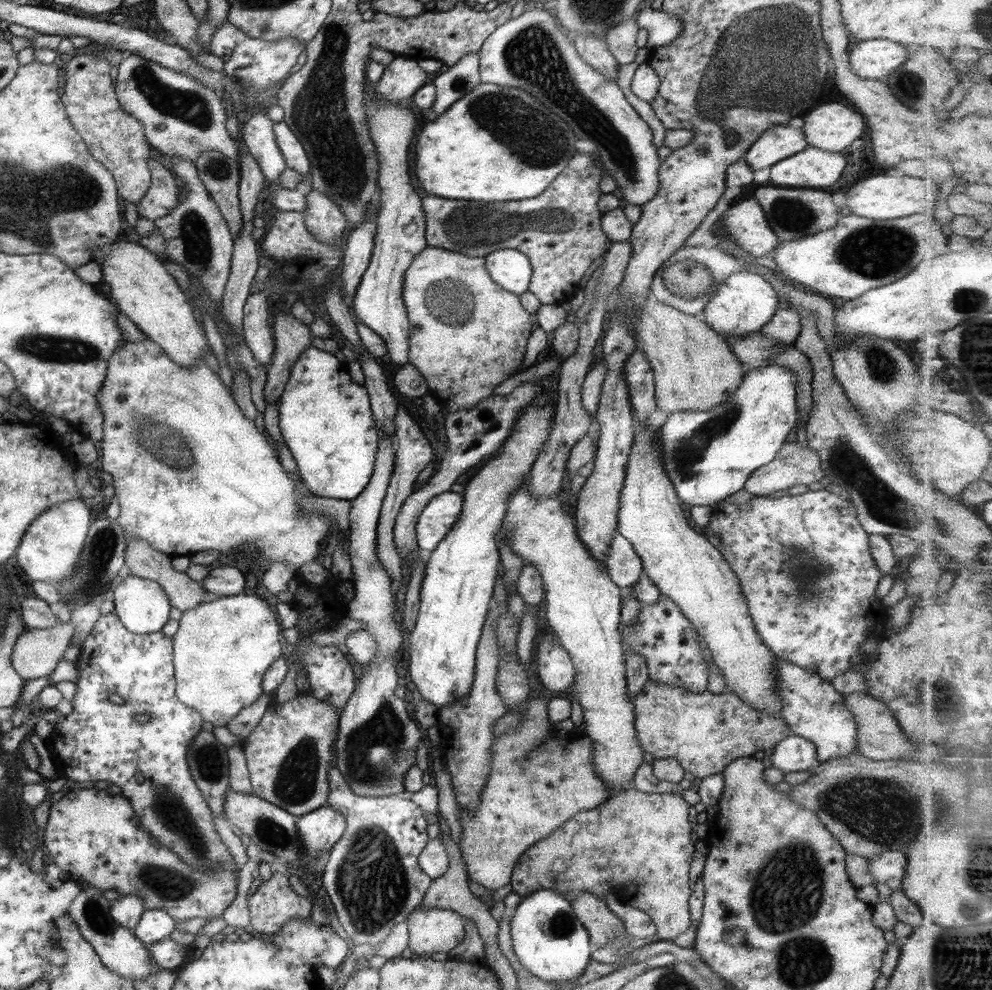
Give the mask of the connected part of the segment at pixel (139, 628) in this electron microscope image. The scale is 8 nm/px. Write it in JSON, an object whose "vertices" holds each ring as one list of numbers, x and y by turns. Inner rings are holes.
{"vertices":[[127,574,112,592,112,600,122,625,133,634,153,634,161,632,170,621,171,603,159,582,136,575]]}

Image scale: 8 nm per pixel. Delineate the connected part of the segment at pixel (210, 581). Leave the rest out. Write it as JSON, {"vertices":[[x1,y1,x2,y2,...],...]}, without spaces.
{"vertices":[[216,564,201,583,210,597,220,598,245,593,245,573,230,564]]}

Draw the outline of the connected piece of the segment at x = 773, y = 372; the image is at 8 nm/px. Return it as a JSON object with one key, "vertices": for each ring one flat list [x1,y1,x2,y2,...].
{"vertices":[[770,365,746,370,734,394,719,405,705,411,678,411,669,414,666,423,658,427,654,435,657,436,655,442,663,469,681,502,710,507,744,489,747,478,757,468,766,466,776,458,790,430,797,427,798,423,797,374,788,367]]}

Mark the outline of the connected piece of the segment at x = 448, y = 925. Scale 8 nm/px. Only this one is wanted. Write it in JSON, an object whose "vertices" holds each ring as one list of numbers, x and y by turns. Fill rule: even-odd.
{"vertices":[[416,908,406,922,411,952,430,956,433,952,450,952,464,942,465,918,453,910]]}

